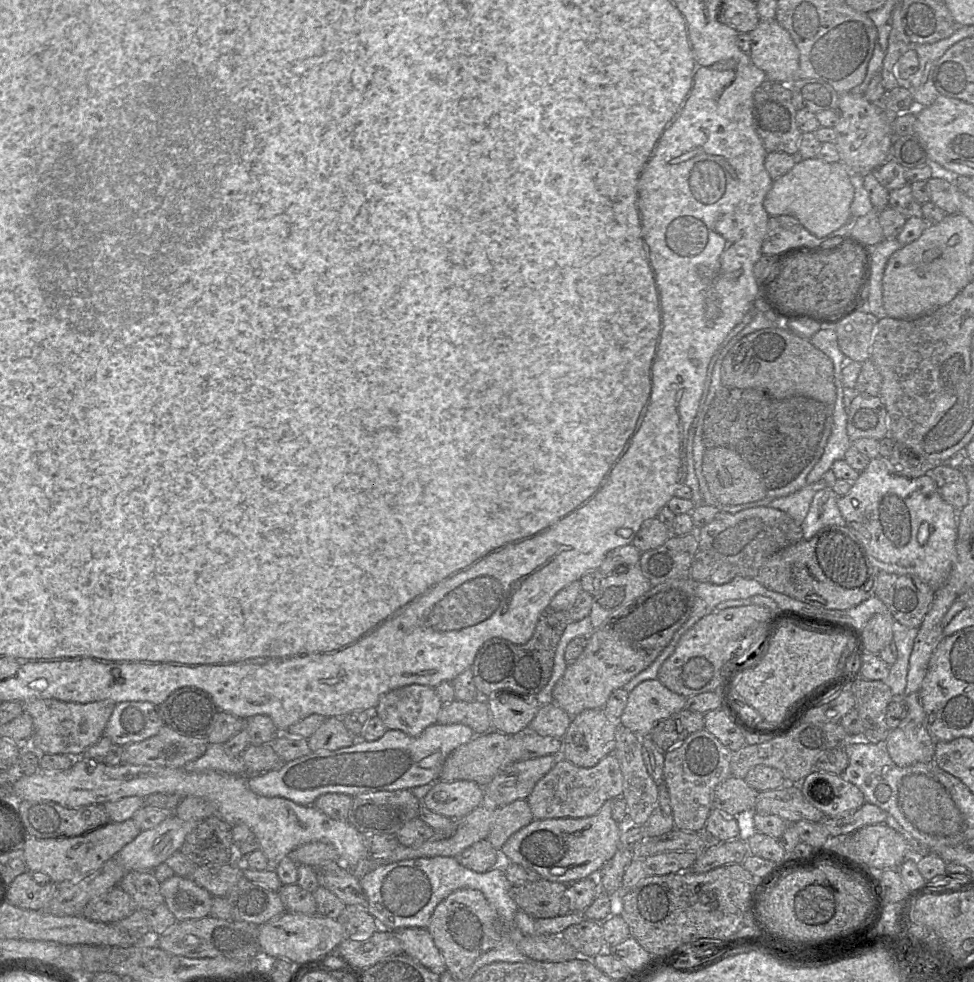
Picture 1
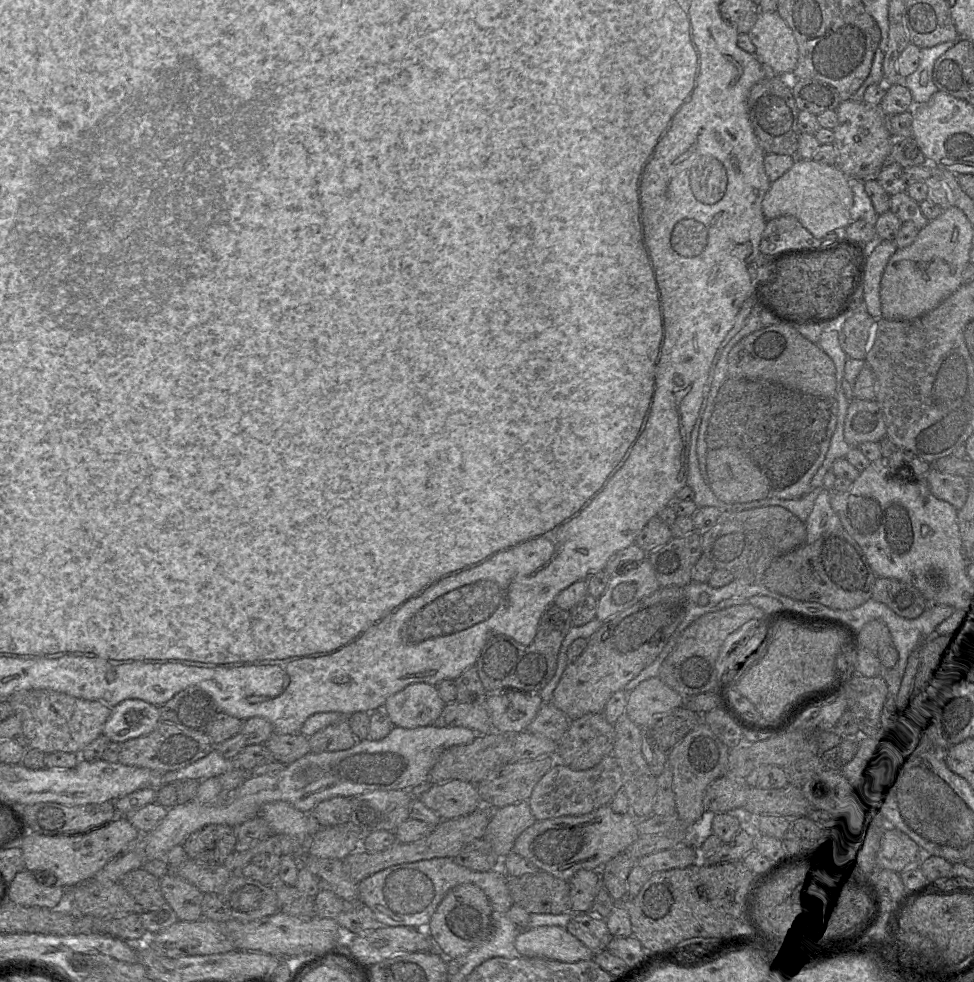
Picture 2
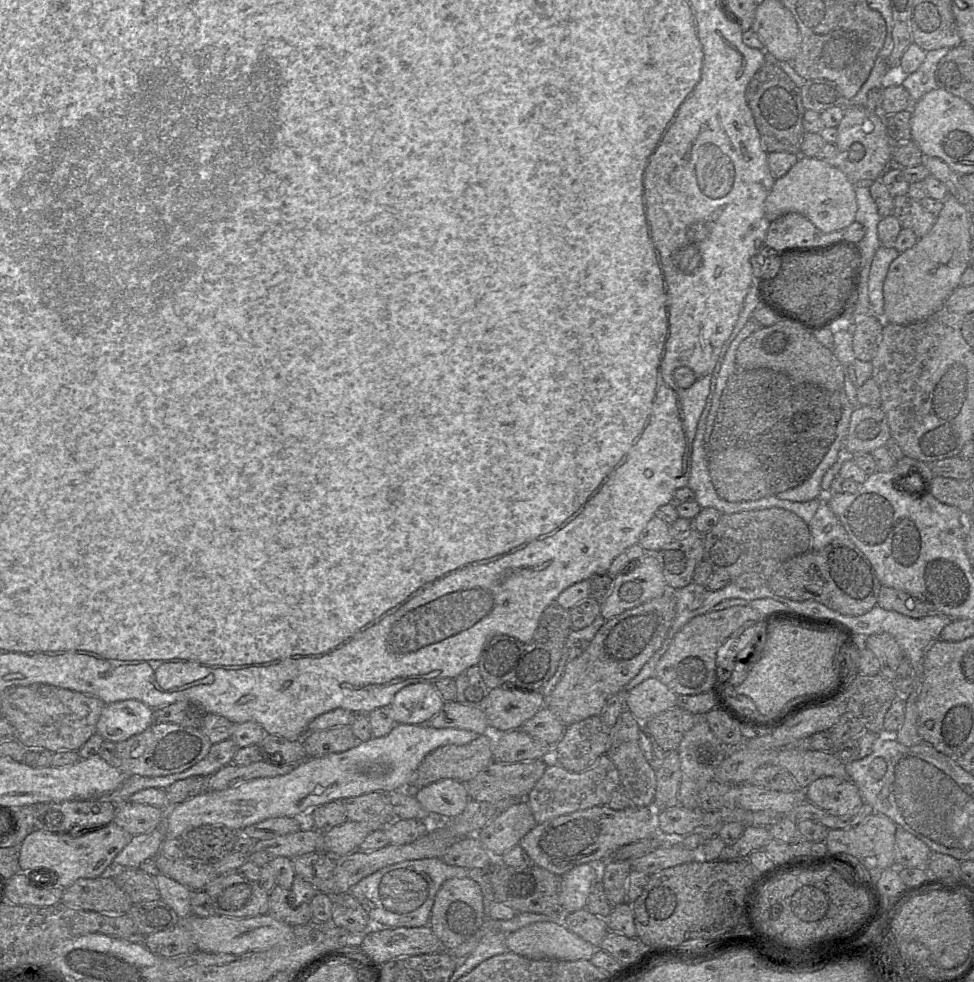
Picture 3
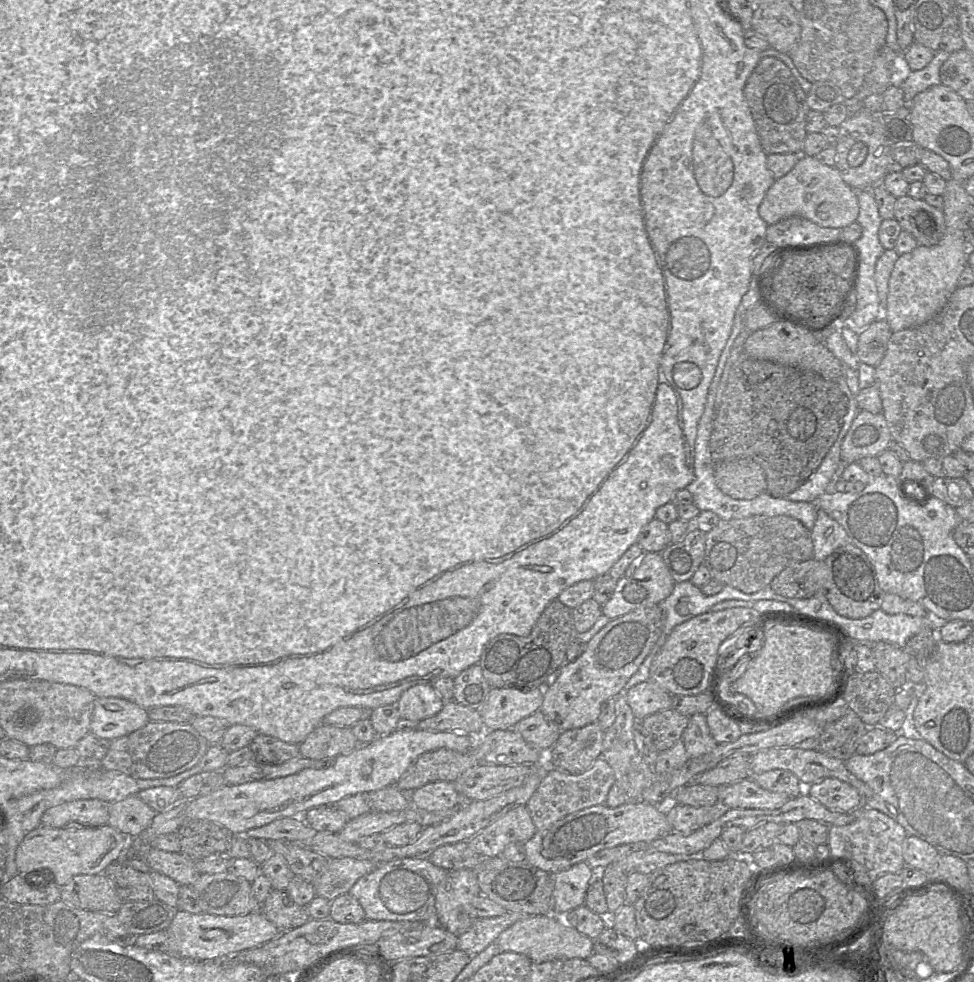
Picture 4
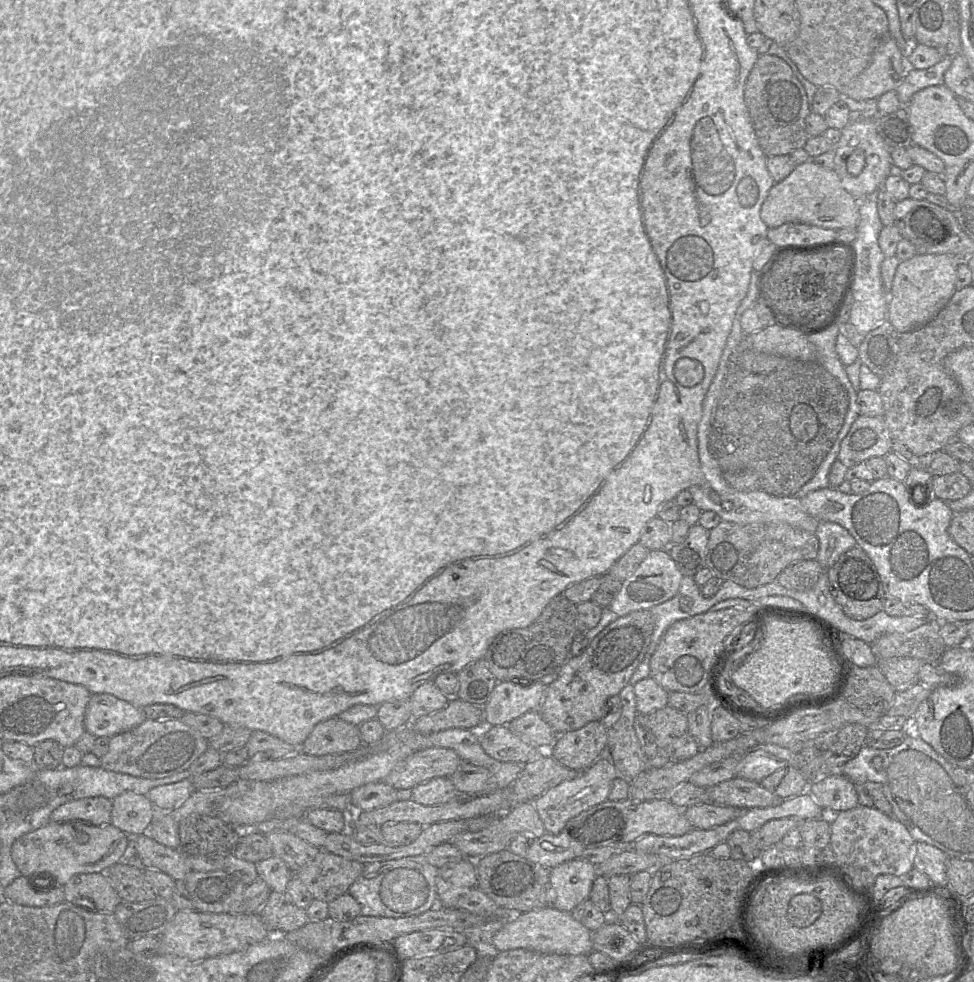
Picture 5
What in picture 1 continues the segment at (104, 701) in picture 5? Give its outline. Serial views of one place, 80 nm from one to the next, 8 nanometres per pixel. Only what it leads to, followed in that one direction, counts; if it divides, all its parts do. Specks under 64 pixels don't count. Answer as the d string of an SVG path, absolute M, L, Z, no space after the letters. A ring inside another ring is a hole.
M149 701L117 703L108 720L104 735L120 746L146 740L164 725L158 705Z

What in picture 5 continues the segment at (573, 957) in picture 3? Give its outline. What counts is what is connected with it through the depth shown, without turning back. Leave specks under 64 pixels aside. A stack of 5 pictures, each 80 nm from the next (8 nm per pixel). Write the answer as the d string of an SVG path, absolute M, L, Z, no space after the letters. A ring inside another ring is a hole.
M552 905L513 918L495 933L492 944L498 952L521 948L541 953L588 955L593 951L591 931L575 920L571 912L560 911Z

